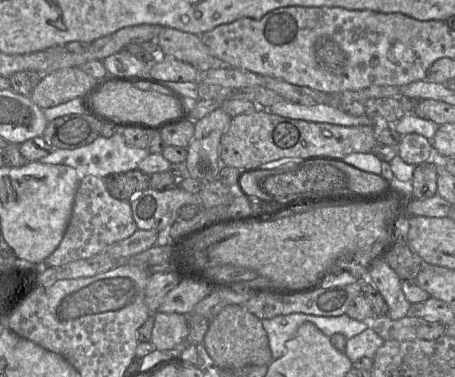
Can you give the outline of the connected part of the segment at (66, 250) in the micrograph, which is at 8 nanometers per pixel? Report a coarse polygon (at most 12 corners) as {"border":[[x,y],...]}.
{"border":[[81,176],[68,228],[44,261],[91,258],[137,229],[129,201]]}

